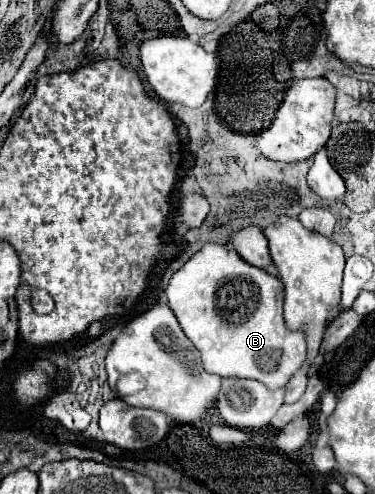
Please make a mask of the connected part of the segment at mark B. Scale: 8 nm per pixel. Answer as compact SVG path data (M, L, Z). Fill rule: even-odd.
M204 245L172 275L166 295L184 335L200 351L200 363L208 373L256 379L274 391L284 387L306 359L306 337L286 329L282 317L282 281L242 261L228 245Z

